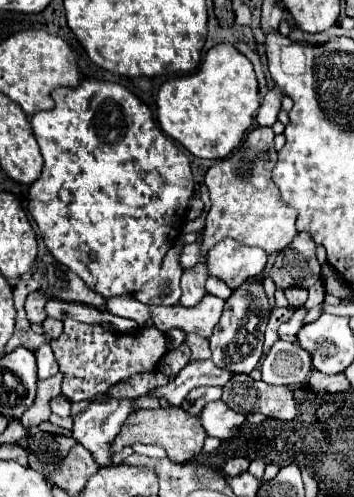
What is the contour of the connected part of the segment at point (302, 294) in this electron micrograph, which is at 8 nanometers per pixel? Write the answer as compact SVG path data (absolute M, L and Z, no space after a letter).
M291 287L291 291L285 291L285 297L291 307L303 307L303 303L307 301L307 291L303 291L301 287Z

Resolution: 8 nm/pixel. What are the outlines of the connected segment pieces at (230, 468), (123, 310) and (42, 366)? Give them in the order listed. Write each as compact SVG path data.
M233 457L233 459L229 459L229 461L223 465L223 471L225 471L225 475L235 477L235 475L245 473L247 467L249 467L249 459L245 459L245 457Z
M131 295L107 299L107 311L113 315L119 315L119 317L125 317L125 319L133 319L139 327L151 327L153 325L149 307L131 299Z
M43 343L37 351L35 351L35 357L37 357L37 369L39 369L39 379L47 379L47 377L53 377L57 371L59 371L59 365L55 361L55 355L49 347L49 343Z

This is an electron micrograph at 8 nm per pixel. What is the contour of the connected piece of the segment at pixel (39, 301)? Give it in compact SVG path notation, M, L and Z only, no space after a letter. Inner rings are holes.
M33 291L27 301L25 301L25 311L27 311L27 319L29 323L43 323L43 319L47 317L45 313L45 303L47 297L41 291Z

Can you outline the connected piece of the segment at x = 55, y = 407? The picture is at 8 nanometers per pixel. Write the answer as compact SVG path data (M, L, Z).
M57 395L55 399L51 399L51 411L55 415L59 415L59 417L67 417L69 407L71 407L71 403L69 403L69 399L65 395Z

